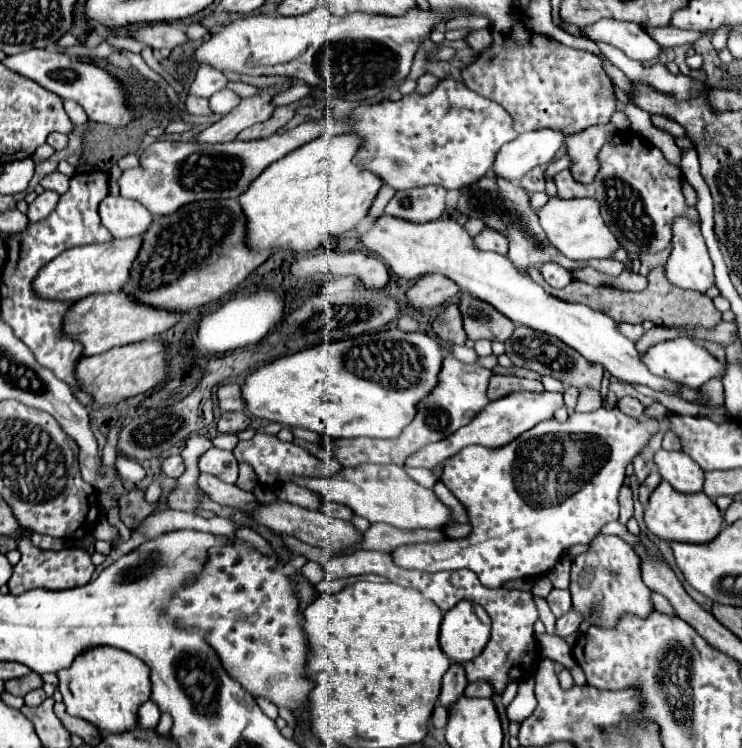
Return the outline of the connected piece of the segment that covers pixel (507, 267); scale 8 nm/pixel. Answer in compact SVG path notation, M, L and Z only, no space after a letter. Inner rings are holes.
M380 216L372 226L362 234L362 244L378 254L388 268L400 278L420 278L424 274L444 274L454 280L462 290L472 296L492 304L498 312L510 318L514 324L524 324L528 328L552 334L564 344L570 344L586 360L602 364L612 376L622 378L630 384L644 384L666 396L678 396L692 404L706 406L708 398L698 388L682 386L678 382L668 382L668 378L658 378L650 374L648 366L642 362L642 352L636 350L634 342L618 332L618 322L608 314L592 310L584 304L570 304L558 300L544 292L530 276L518 272L514 264L496 252L484 252L474 246L474 240L466 230L452 218L438 218L432 222L404 222L404 218Z

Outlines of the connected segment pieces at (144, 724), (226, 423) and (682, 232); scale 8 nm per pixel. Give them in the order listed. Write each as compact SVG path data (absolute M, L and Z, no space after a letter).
M152 700L144 702L144 704L140 706L140 710L138 710L138 726L140 726L140 728L156 728L158 720L160 720L160 710L158 710L158 706L156 706Z
M224 412L218 420L218 432L236 434L250 426L250 418L246 412Z
M678 216L672 226L672 254L664 264L664 272L670 284L684 288L684 290L698 290L706 292L714 284L714 266L700 234L700 222L694 222L686 216Z

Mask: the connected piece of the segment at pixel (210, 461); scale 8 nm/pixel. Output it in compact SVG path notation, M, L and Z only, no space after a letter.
M210 448L200 458L200 472L208 472L226 484L234 484L238 478L238 462L228 450Z

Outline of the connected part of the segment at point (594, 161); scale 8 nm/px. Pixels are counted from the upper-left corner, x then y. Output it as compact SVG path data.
M602 124L602 126L590 126L578 134L572 134L566 138L566 150L568 156L572 158L572 176L588 184L594 180L598 172L598 152L600 148L614 136L616 128L612 124Z

